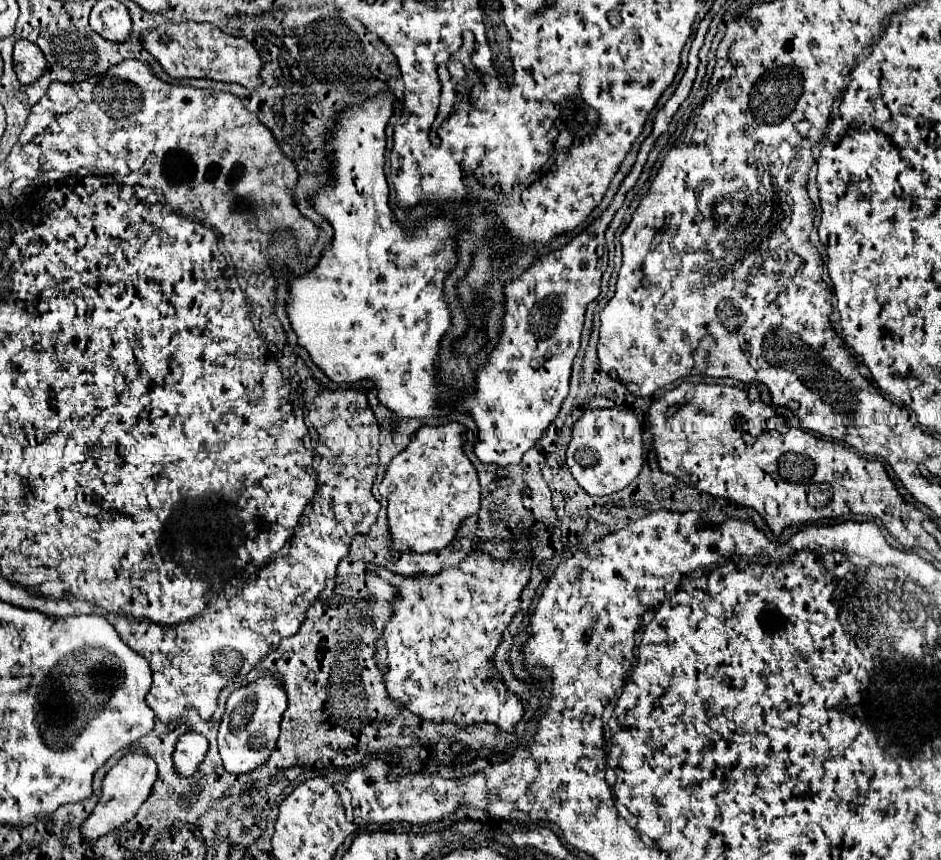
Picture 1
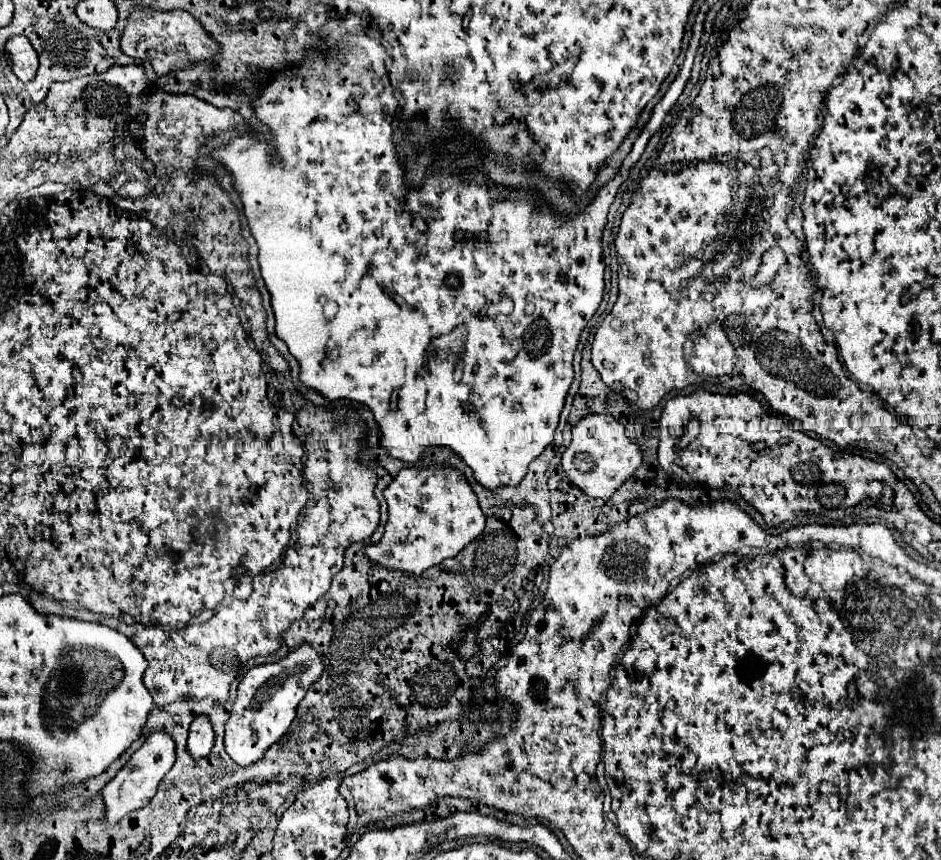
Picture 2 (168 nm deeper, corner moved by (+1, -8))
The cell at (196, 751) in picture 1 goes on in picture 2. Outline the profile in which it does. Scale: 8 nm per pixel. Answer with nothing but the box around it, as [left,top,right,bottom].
[187,716,215,758]

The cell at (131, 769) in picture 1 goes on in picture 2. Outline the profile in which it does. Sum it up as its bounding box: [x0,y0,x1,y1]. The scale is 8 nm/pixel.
[103,732,175,826]

